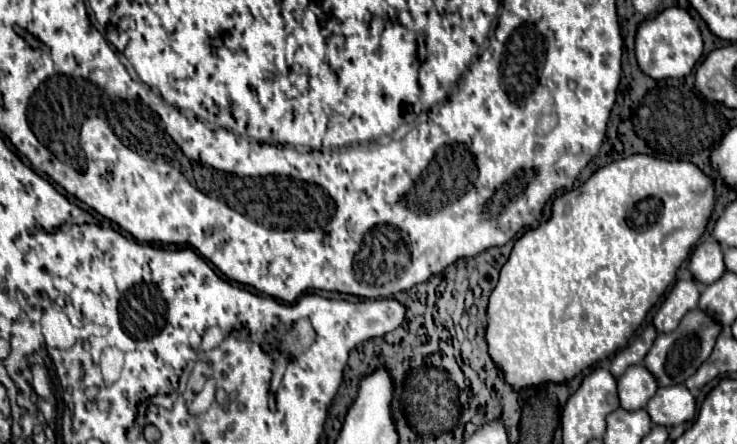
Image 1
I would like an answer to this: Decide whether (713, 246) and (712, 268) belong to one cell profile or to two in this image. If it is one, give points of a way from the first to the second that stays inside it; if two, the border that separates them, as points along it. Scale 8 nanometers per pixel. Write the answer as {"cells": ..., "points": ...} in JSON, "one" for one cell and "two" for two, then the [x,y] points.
{"cells":"one","points":[[716,259]]}

